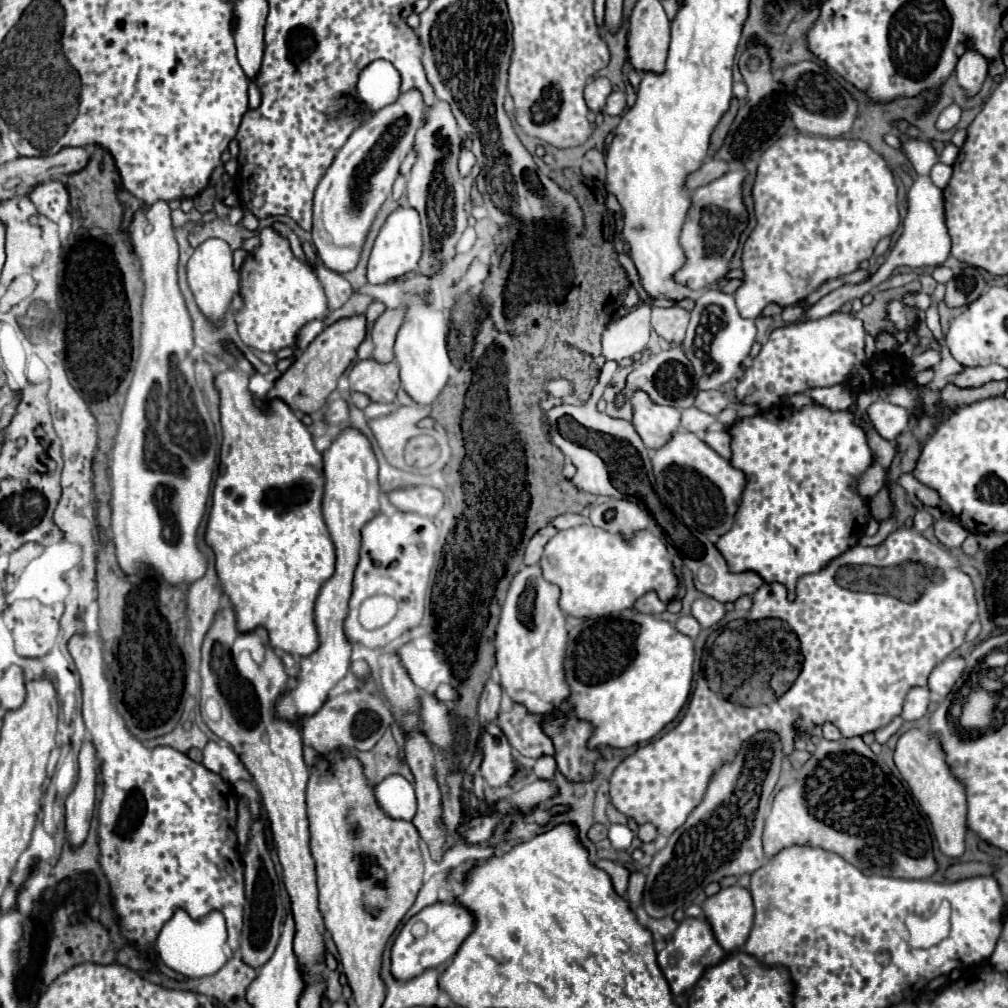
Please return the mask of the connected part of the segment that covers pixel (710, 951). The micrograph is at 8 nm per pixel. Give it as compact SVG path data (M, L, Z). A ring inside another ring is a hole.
M700 916L700 918L686 918L686 920L680 922L680 926L672 934L672 938L666 942L666 948L658 954L658 964L662 968L662 974L666 976L672 992L680 994L680 992L684 992L686 988L694 986L700 980L700 976L704 974L706 966L718 964L724 956L726 956L726 952L716 942L716 938L712 934L712 926L708 924L708 920L704 916ZM672 952L676 952L676 954L680 952L680 960L678 960L678 964L674 968L666 968L666 960L668 960L668 956Z

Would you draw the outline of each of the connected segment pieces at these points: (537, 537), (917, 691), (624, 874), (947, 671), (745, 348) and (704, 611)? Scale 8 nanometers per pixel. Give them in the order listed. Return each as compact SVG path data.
M546 526L546 528L538 530L538 532L530 538L530 542L528 542L528 546L526 546L526 554L524 554L524 564L526 564L526 566L538 564L538 560L542 558L542 550L544 550L546 542L548 542L554 534L556 534L556 528Z
M912 688L904 700L904 710L902 710L902 718L904 720L918 720L926 714L930 704L930 690L924 688Z
M598 860L596 866L608 872L608 876L612 878L612 884L614 884L616 892L622 896L622 894L626 892L626 886L628 886L630 872L628 872L624 866L620 866L618 862L612 862L612 860Z
M946 658L928 676L928 688L932 692L936 692L938 696L948 696L948 692L954 686L954 682L962 676L964 666L966 664L964 664L962 658Z
M718 288L704 290L702 296L696 298L690 326L688 326L686 338L682 340L682 350L686 358L692 362L692 368L698 378L698 388L714 390L730 382L734 374L740 370L742 360L748 356L754 344L754 336L756 336L754 320L742 318L738 314L732 294L726 294Z
M702 596L692 604L692 616L700 622L702 628L714 626L716 622L720 622L724 618L724 614L726 614L726 610L722 608L722 604L708 596Z

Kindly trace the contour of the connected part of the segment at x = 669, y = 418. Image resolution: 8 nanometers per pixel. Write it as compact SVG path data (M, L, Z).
M644 392L632 396L634 428L650 450L658 450L680 428L680 410L654 404Z

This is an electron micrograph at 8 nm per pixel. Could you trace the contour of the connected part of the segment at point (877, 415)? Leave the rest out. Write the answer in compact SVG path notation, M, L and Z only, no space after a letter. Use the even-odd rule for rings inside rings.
M876 400L868 410L866 410L872 426L876 428L876 432L888 440L894 442L896 436L908 428L910 424L910 410L896 406L888 400Z

